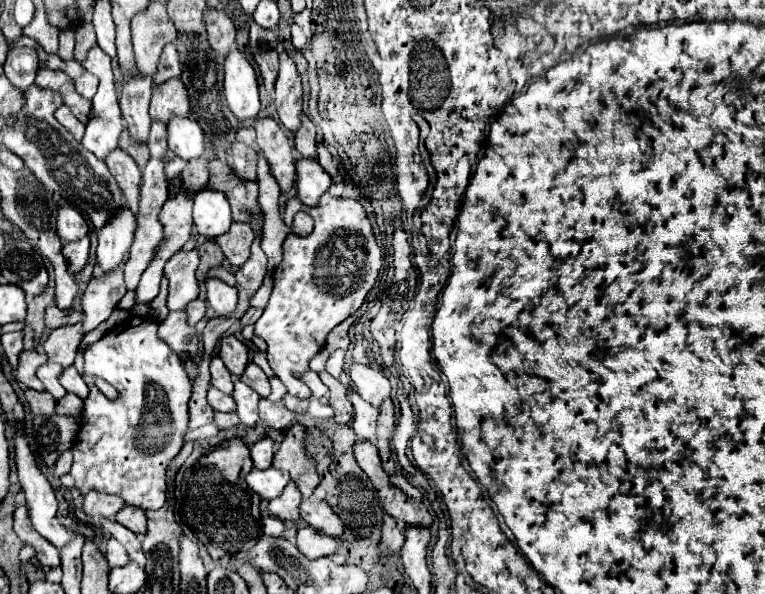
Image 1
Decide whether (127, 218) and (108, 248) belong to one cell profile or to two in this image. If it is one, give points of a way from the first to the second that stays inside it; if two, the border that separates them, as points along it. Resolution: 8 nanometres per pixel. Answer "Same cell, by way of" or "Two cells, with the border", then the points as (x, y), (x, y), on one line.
Same cell, by way of (114, 252)

